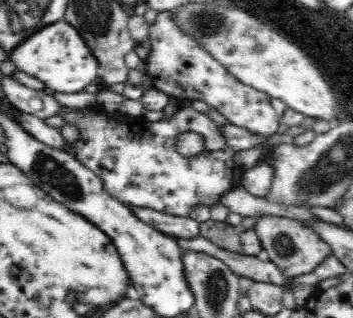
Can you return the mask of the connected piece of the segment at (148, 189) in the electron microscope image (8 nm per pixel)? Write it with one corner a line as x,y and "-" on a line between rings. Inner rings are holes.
176,100
171,103
171,115
150,115
144,112
137,117
100,109
98,106
86,108
59,106
55,110
63,123
73,125
77,131
75,141
69,150
83,165
93,170
103,183
104,189
117,201
130,208
151,209
179,217
189,217
200,206
212,207
226,199
227,193
241,186
245,167
235,161
237,150
227,142
223,127
217,125
205,112
191,108
188,101
-
195,130
207,139
207,149
195,157
183,157
176,152
175,136
181,131

